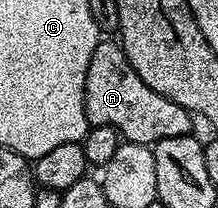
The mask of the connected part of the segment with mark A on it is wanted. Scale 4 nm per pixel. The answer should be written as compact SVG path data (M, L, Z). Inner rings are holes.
M102 39L95 47L95 55L89 64L87 83L85 84L85 114L90 126L109 125L117 130L126 142L150 147L163 139L187 137L194 132L194 118L189 112L183 107L179 107L179 103L171 103L171 99L159 95L159 91L151 91L151 87L147 87L147 83L143 83L143 79L139 79L139 75L135 75L135 67L131 67L127 55L116 40Z

